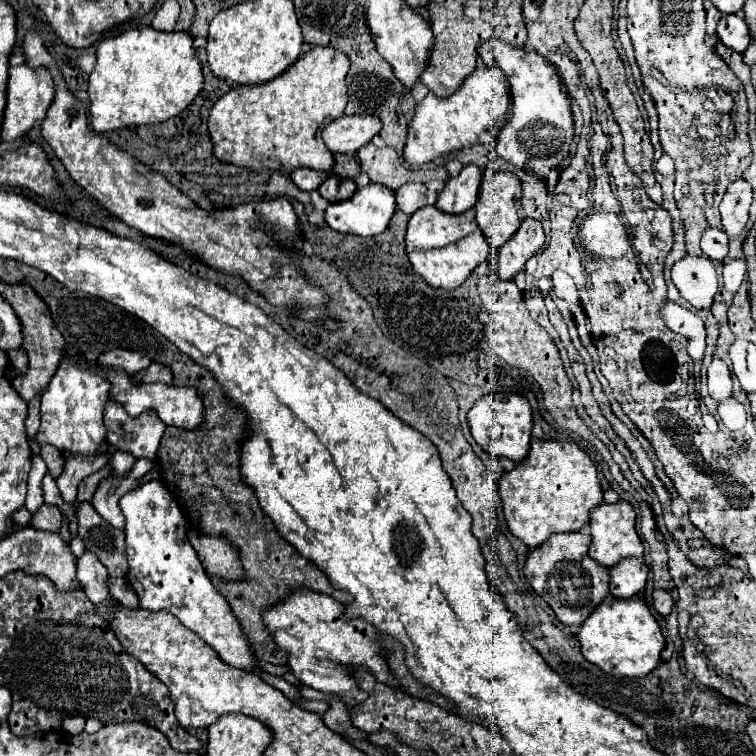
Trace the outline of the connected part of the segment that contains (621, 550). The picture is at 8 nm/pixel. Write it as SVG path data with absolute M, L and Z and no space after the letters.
M620 499L618 503L606 503L604 501L598 507L594 507L590 511L590 523L588 523L590 525L590 535L592 535L590 557L604 567L612 567L624 557L642 557L644 545L642 545L642 541L636 533L634 521L636 521L634 507L624 499Z

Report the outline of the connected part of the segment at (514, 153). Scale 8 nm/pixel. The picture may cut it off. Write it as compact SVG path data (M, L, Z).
M500 39L482 43L496 59L512 87L512 117L498 135L498 155L520 169L536 173L546 179L550 169L558 169L562 159L570 155L574 137L574 121L570 109L570 95L558 69L540 53L524 47L514 47Z

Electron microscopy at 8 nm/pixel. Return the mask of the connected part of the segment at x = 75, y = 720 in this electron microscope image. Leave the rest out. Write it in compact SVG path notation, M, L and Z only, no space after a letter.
M66 717L62 721L62 727L66 733L72 733L72 735L80 735L84 731L84 717Z

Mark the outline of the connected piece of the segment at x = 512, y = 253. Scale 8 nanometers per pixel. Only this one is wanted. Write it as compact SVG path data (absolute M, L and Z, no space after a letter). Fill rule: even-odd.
M524 217L520 229L498 249L498 273L500 279L512 279L524 269L524 263L544 245L542 223Z

